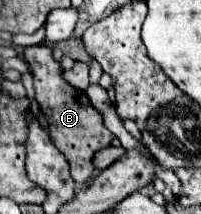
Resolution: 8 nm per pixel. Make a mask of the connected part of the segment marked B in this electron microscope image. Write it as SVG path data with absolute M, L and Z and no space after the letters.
M28 46L24 50L24 58L32 68L34 76L34 92L36 92L36 102L40 104L40 110L46 116L48 122L48 132L52 136L54 146L66 156L70 164L70 174L76 184L86 184L94 176L94 164L92 158L98 150L108 148L112 140L116 138L106 126L102 112L92 106L88 96L76 88L72 88L60 74L58 62L52 58L52 48L48 46Z

